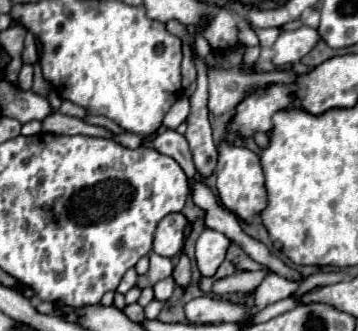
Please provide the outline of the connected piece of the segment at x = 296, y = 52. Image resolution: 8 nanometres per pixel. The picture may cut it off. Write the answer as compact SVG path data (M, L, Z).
M299 27L295 31L283 31L277 41L273 43L273 63L285 65L285 63L297 63L301 57L305 57L315 43L319 41L319 33L311 27Z

